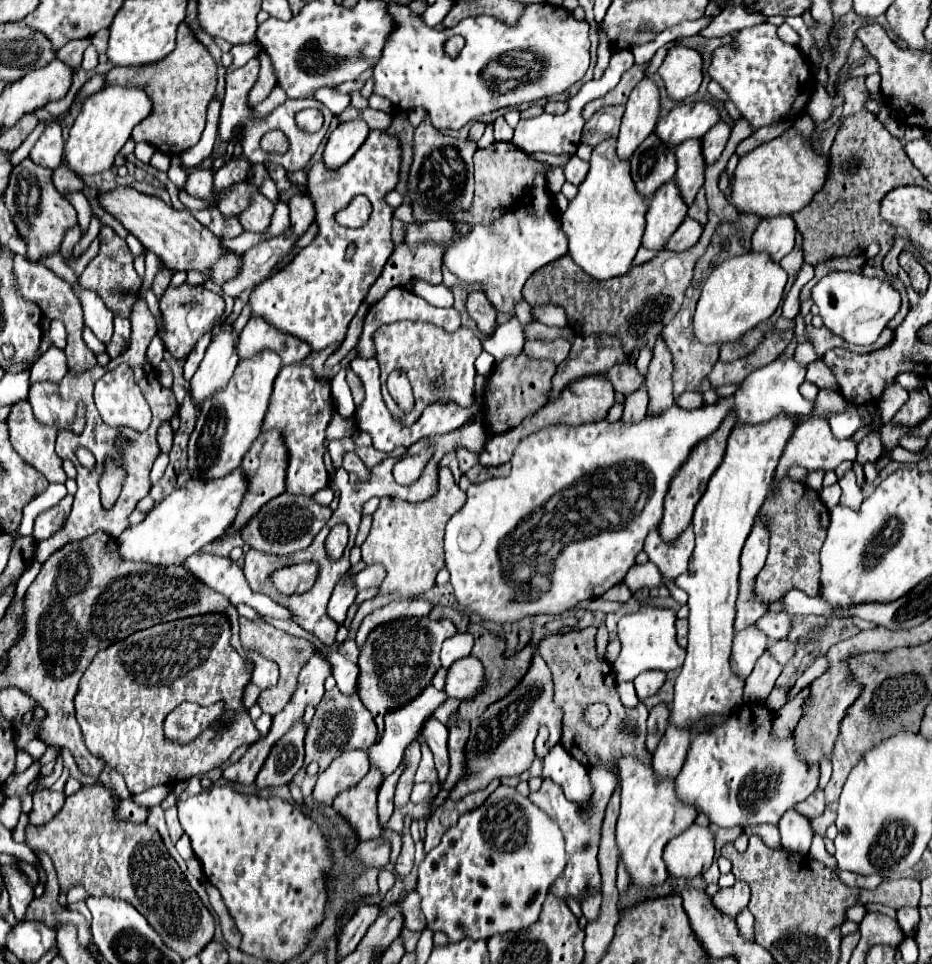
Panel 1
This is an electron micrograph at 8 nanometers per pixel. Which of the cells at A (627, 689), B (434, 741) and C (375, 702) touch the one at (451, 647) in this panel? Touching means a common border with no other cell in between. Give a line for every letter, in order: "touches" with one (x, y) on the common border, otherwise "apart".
A: apart
B: apart
C: touches (441, 646)

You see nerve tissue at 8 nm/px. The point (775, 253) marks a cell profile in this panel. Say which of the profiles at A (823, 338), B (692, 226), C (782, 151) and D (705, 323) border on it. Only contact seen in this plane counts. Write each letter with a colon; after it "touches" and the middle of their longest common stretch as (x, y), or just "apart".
A: apart
B: apart
C: touches (778, 215)
D: touches (767, 255)

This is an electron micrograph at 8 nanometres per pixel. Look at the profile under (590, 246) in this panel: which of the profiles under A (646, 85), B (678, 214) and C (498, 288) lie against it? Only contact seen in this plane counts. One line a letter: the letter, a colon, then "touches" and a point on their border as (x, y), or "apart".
A: touches (618, 155)
B: touches (644, 223)
C: touches (565, 237)

